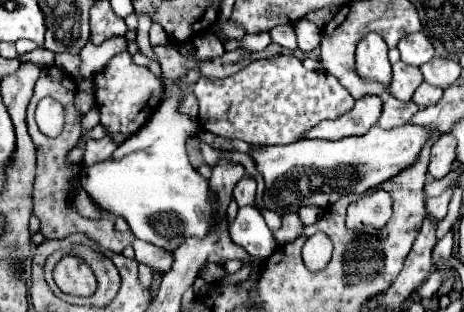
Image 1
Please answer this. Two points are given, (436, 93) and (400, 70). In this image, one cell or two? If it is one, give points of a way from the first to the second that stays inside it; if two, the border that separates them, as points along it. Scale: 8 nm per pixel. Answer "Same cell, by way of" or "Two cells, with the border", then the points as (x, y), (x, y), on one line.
Two cells, with the border (411, 101), (414, 92), (420, 87), (420, 84), (422, 84), (422, 82), (425, 81)

